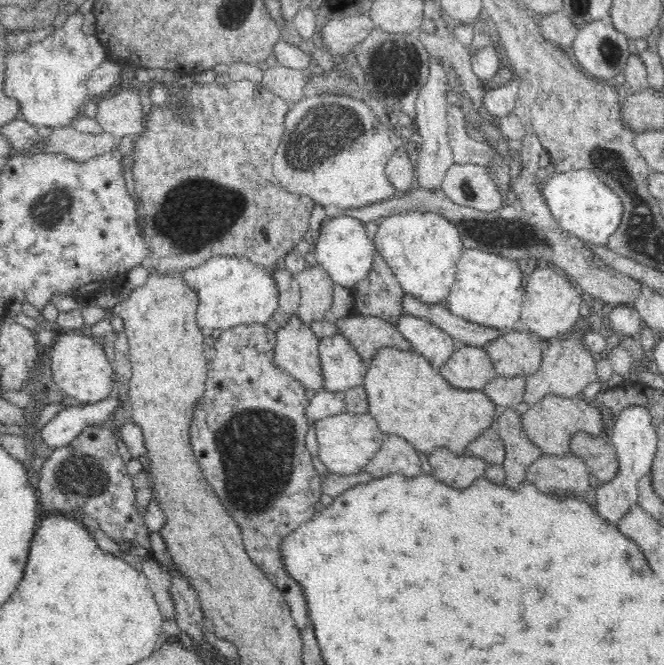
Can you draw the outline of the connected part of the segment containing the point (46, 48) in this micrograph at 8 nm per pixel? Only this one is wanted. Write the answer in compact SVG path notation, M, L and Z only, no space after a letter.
M84 11L70 15L60 29L54 30L44 42L29 45L26 49L11 50L3 55L6 63L6 78L4 78L4 93L16 99L20 106L18 118L28 121L32 126L39 128L49 126L70 127L71 122L81 113L84 103L90 99L86 80L95 68L98 68L105 59L104 47L96 35L86 35L82 31Z

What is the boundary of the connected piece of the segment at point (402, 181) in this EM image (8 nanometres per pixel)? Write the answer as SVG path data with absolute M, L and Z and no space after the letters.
M400 136L399 153L395 150L386 164L387 177L397 190L397 194L406 194L411 190L410 184L414 182L414 166L406 151L409 139Z

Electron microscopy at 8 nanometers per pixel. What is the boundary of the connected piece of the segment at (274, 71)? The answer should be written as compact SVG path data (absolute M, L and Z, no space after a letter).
M277 64L263 70L263 79L260 83L262 90L267 90L271 96L288 101L291 107L295 102L302 100L304 88L307 87L303 69L290 68Z

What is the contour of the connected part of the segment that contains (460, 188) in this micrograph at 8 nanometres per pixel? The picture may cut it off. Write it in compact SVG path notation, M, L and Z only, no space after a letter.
M454 163L447 170L441 189L452 202L482 212L494 212L505 203L504 192L490 177L490 170L472 163Z

